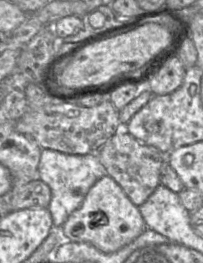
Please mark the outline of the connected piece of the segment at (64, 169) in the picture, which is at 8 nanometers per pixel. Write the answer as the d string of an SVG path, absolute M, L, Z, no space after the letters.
M42 149L39 178L51 189L51 200L47 208L52 216L54 228L61 228L71 213L81 206L91 187L106 175L107 171L97 153L76 155Z

